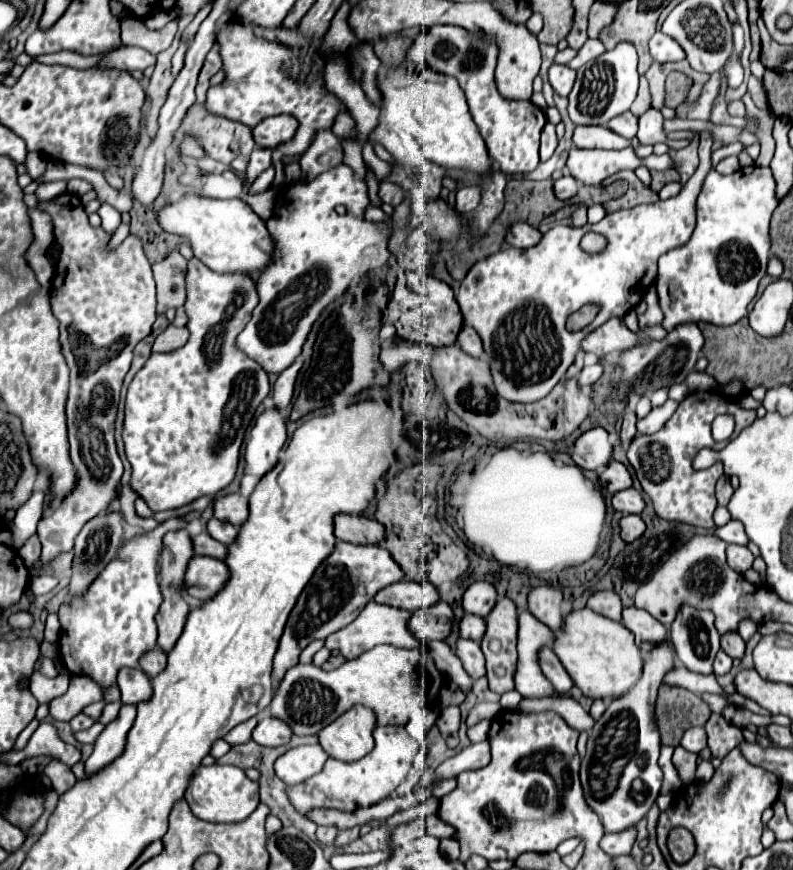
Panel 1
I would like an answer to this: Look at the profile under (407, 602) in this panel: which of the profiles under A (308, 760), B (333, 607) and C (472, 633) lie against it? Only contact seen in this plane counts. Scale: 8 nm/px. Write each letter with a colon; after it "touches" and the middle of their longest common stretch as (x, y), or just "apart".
A: apart
B: touches (386, 586)
C: apart

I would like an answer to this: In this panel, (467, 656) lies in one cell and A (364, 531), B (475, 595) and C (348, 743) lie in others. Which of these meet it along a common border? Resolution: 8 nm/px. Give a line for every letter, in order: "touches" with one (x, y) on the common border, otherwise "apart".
A: apart
B: apart
C: apart

